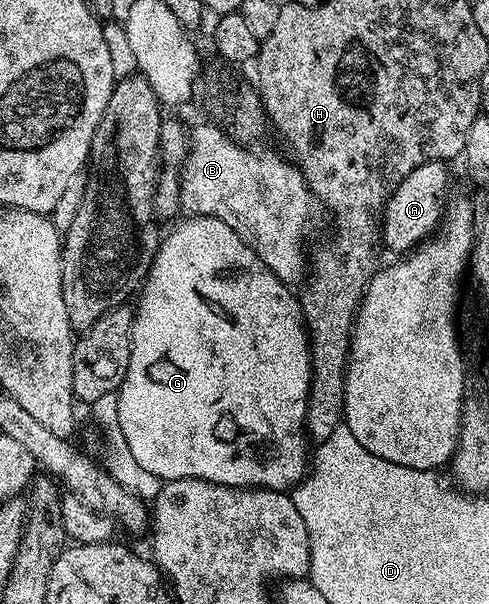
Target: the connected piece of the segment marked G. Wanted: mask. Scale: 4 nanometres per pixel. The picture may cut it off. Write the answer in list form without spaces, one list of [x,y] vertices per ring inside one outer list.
[[[186,215],[181,218],[170,229],[170,234],[161,238],[158,250],[154,256],[154,261],[150,265],[150,274],[140,286],[140,292],[137,294],[138,305],[134,309],[134,322],[132,323],[132,331],[130,332],[130,358],[128,359],[128,371],[124,375],[121,385],[118,387],[116,394],[116,408],[118,410],[118,422],[120,423],[120,431],[124,431],[124,443],[128,443],[128,451],[132,451],[136,463],[140,463],[140,467],[145,467],[148,471],[152,471],[152,475],[162,478],[163,482],[175,481],[176,479],[184,479],[185,477],[195,477],[201,481],[211,481],[217,485],[227,485],[233,489],[276,489],[279,491],[293,490],[294,486],[306,476],[308,472],[308,449],[306,453],[306,445],[308,446],[308,434],[306,431],[306,412],[308,411],[308,399],[310,398],[310,339],[306,331],[306,320],[302,314],[301,300],[296,296],[295,290],[287,285],[285,281],[274,274],[262,260],[256,255],[256,251],[252,251],[252,247],[248,247],[248,243],[244,243],[244,239],[240,239],[240,235],[236,235],[236,231],[232,231],[232,227],[228,227],[228,223],[220,223],[220,219],[215,217],[195,217]]]

